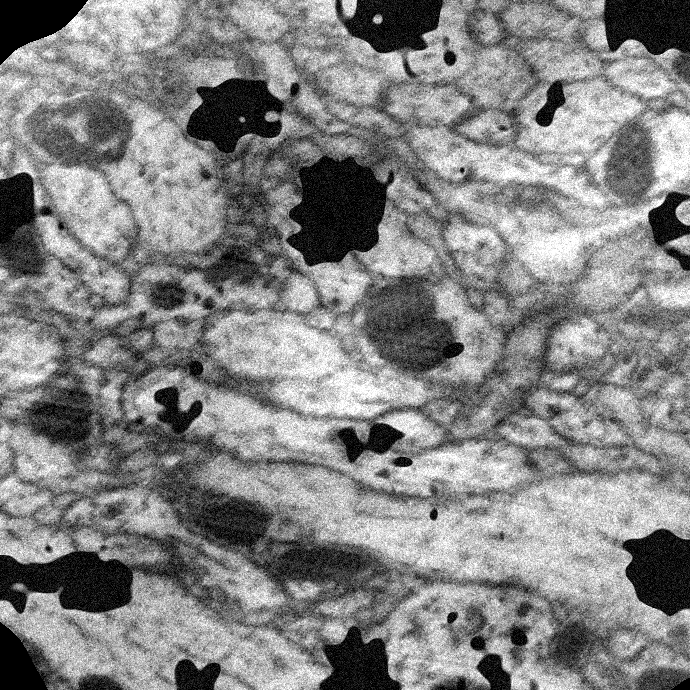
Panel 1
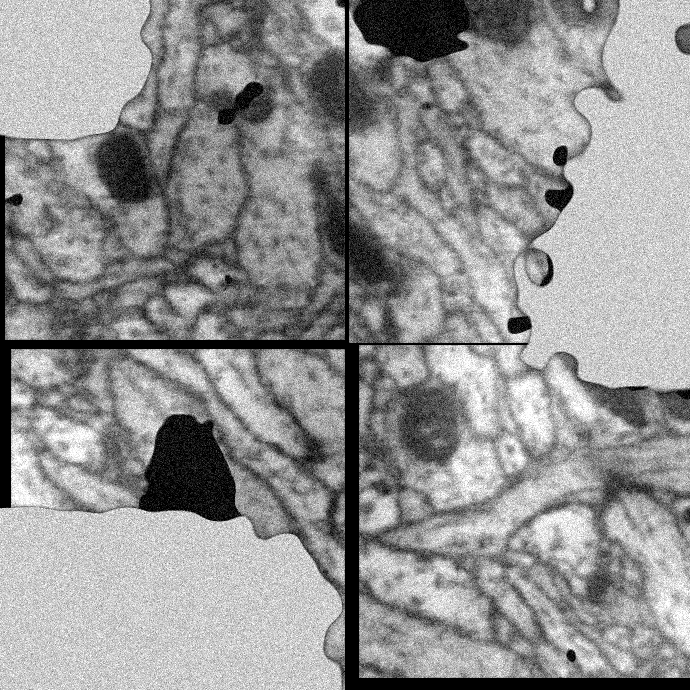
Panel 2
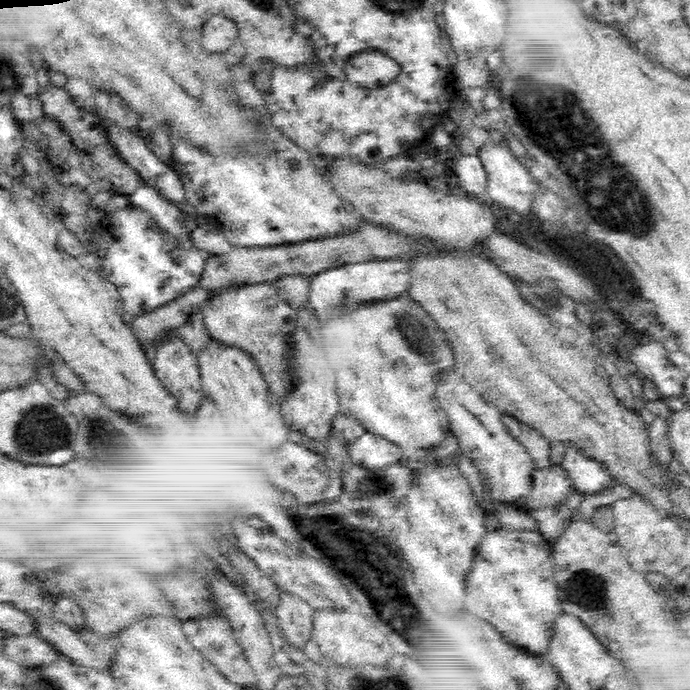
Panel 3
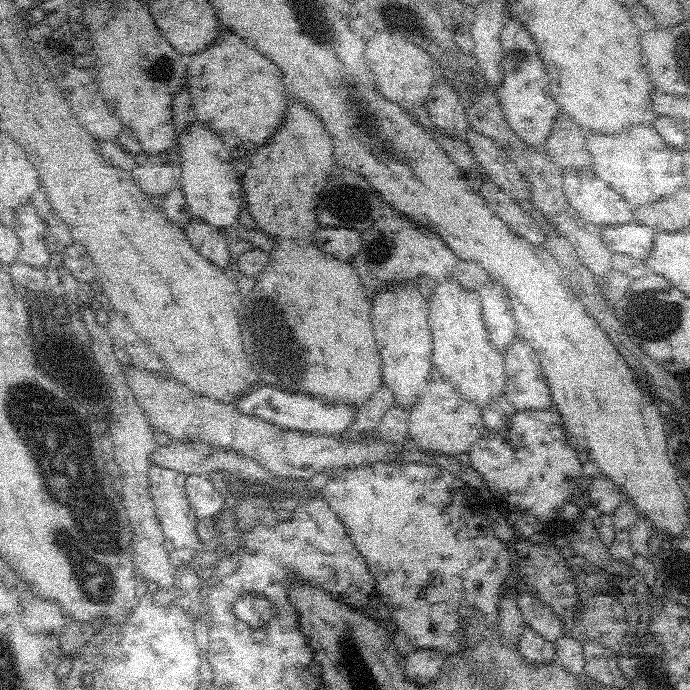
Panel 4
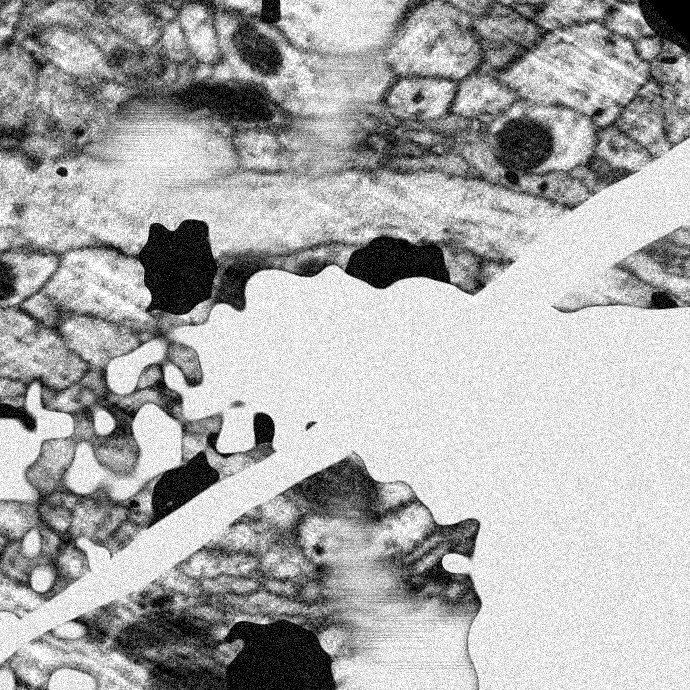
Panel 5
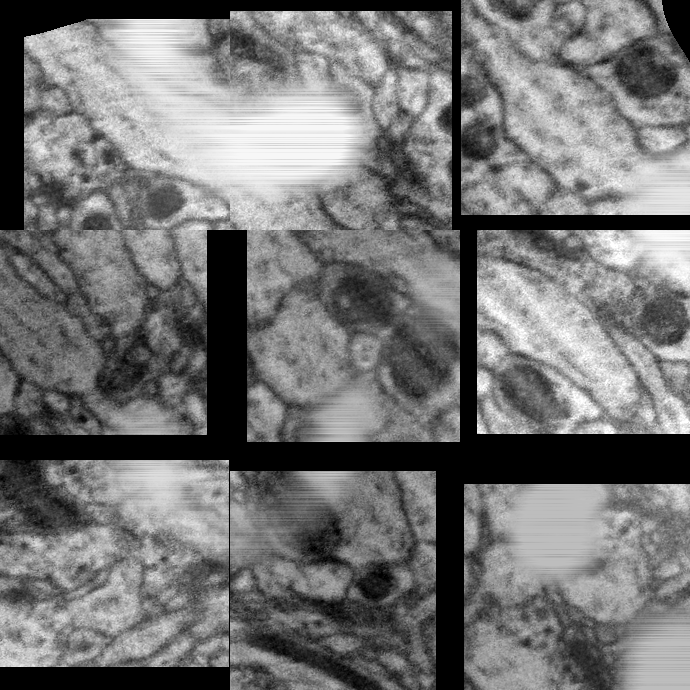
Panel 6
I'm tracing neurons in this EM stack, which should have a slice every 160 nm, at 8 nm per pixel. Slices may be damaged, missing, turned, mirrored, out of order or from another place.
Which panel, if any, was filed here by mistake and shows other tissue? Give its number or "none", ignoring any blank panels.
none

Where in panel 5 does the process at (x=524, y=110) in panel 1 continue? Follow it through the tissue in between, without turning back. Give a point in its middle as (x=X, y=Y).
(x=587, y=67)

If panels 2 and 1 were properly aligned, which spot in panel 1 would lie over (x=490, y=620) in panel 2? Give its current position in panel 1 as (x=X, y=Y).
(x=565, y=471)

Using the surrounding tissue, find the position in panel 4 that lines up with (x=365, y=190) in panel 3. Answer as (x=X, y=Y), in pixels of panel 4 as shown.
(x=301, y=493)

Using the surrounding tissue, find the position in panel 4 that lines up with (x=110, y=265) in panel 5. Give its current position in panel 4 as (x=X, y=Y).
(x=269, y=90)

